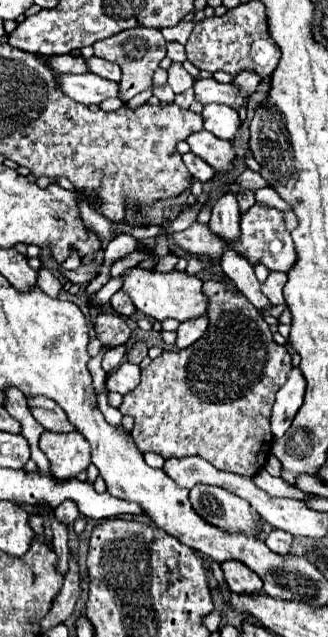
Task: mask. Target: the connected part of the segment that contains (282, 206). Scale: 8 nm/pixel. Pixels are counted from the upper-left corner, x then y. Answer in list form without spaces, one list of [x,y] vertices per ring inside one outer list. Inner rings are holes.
[[[261,188],[261,190],[257,190],[257,192],[255,192],[255,198],[257,198],[257,202],[267,204],[267,206],[271,206],[271,208],[279,208],[279,210],[283,210],[283,212],[291,210],[291,206],[289,206],[283,198],[279,198],[279,194],[277,194],[275,190],[271,190],[271,188]]]

